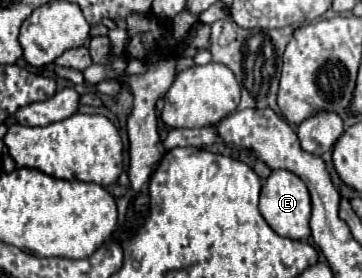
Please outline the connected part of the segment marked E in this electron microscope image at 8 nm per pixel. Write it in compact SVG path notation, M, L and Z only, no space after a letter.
M276 169L264 181L262 191L260 191L260 213L266 219L266 223L282 237L290 237L290 239L310 237L310 225L308 225L310 213L312 213L310 193L304 181L288 169Z

